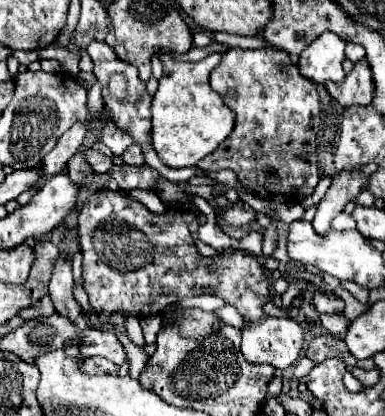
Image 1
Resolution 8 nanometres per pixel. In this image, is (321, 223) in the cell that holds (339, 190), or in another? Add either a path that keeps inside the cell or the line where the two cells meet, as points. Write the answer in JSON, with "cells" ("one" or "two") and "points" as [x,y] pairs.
{"cells":"one","points":[[330,206]]}

